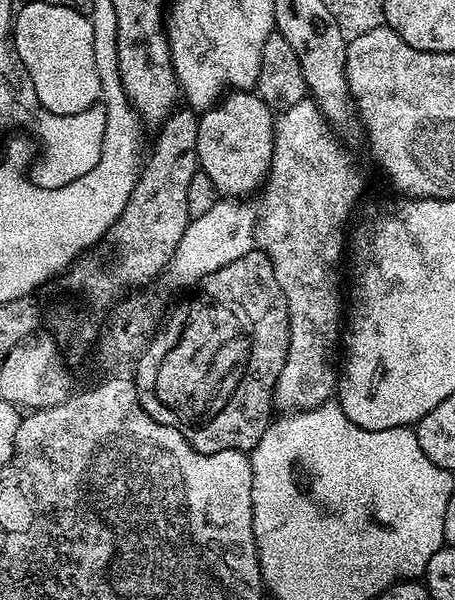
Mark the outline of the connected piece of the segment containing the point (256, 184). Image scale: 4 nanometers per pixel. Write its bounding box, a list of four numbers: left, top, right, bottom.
[196,90,275,198]

